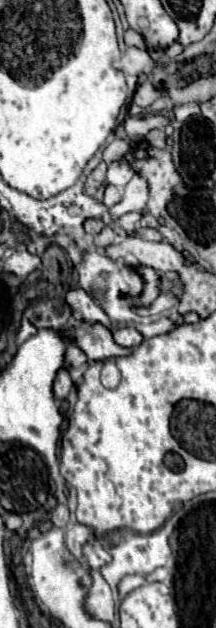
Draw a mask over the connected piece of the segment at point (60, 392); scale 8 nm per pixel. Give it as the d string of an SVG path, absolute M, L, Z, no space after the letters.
M60 368L60 374L56 374L56 382L54 382L52 390L56 394L56 400L64 400L68 396L68 392L72 390L72 378L64 368Z

